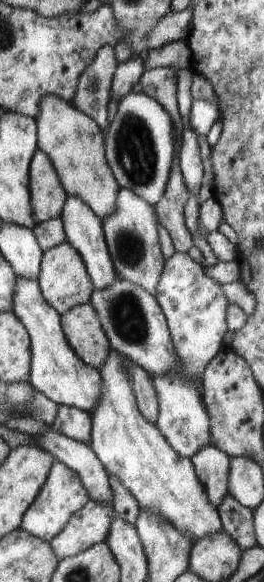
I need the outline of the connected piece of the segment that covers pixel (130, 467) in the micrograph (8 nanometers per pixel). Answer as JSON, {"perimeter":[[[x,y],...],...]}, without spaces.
{"perimeter":[[[111,350],[98,371],[102,377],[102,396],[95,411],[91,412],[91,450],[108,477],[119,480],[131,492],[139,508],[156,509],[173,527],[189,535],[193,542],[218,533],[223,529],[220,515],[209,503],[192,461],[177,454],[156,424],[141,415],[122,358],[121,354]]]}

